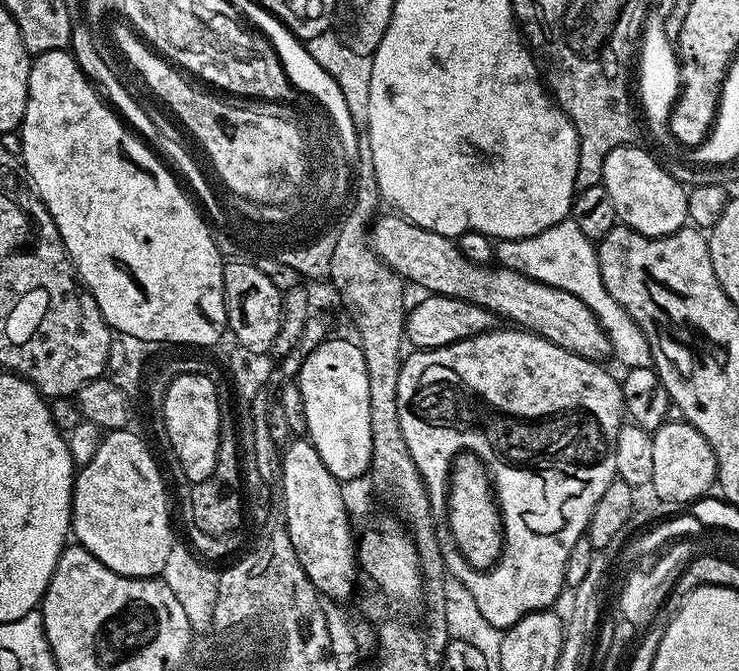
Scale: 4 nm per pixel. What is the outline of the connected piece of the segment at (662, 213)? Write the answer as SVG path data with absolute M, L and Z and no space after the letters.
M637 146L610 150L604 167L604 188L614 202L616 219L643 236L669 236L689 223L688 192L671 171L668 172L648 152Z

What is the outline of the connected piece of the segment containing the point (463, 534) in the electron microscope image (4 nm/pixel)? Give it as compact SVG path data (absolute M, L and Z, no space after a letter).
M460 453L453 460L449 473L446 510L449 511L448 524L459 547L459 555L476 571L487 571L496 563L500 549L503 548L502 521L491 486L491 477L485 465L472 453Z

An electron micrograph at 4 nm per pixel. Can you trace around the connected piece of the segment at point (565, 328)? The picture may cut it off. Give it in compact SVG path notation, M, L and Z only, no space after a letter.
M399 214L391 215L375 217L370 228L370 243L376 257L387 268L393 268L409 285L417 284L425 288L425 293L434 296L453 296L474 302L490 310L493 317L505 316L508 319L505 321L544 336L562 350L587 360L604 362L612 356L606 330L602 330L598 318L582 298L574 298L574 294L566 294L566 290L546 286L509 268L475 264L462 255L453 237L434 234Z

